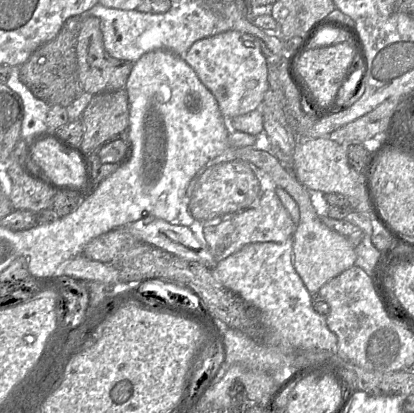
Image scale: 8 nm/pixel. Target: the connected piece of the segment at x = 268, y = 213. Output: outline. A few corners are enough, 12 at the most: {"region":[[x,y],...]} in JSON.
{"region":[[275,189],[252,210],[190,227],[221,262],[250,243],[285,242],[296,226]]}

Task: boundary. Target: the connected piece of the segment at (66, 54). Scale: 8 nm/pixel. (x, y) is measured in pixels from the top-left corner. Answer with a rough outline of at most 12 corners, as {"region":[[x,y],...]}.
{"region":[[83,17],[19,66],[19,80],[48,105],[84,92],[76,44]]}

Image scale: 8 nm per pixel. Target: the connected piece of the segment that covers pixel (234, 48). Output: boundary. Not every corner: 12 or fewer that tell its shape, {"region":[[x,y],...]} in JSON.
{"region":[[236,30],[196,41],[184,60],[226,120],[269,88],[258,39]]}

